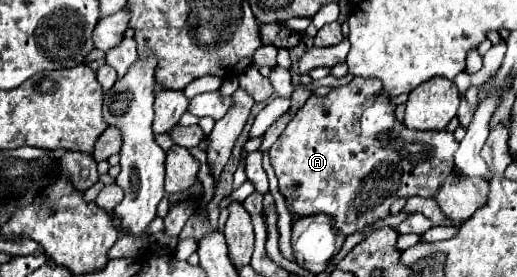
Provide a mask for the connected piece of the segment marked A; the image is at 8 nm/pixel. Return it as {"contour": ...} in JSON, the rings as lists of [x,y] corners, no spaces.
{"contour":[[[353,78],[349,84],[333,88],[327,96],[311,96],[269,150],[279,190],[291,202],[293,212],[301,216],[329,214],[335,218],[337,228],[349,236],[363,230],[373,220],[385,218],[395,196],[433,198],[441,184],[441,176],[453,168],[453,152],[459,142],[453,138],[453,132],[417,132],[409,130],[403,122],[395,122],[389,130],[389,114],[393,112],[393,104],[385,98],[381,82],[373,78]]]}

